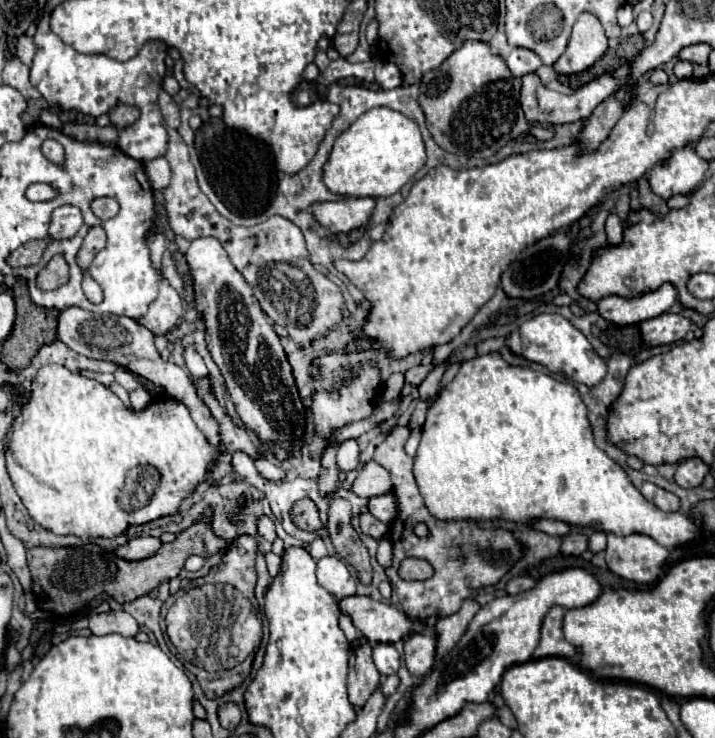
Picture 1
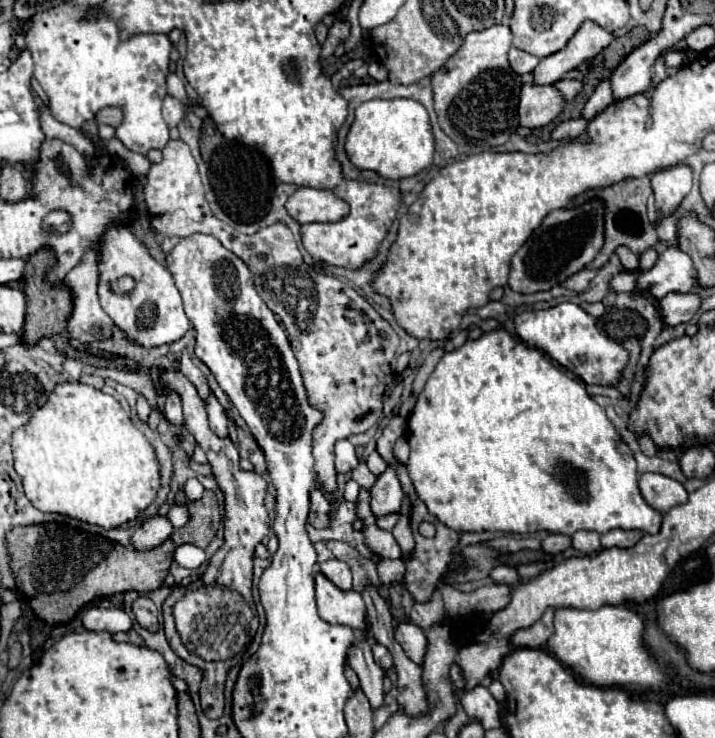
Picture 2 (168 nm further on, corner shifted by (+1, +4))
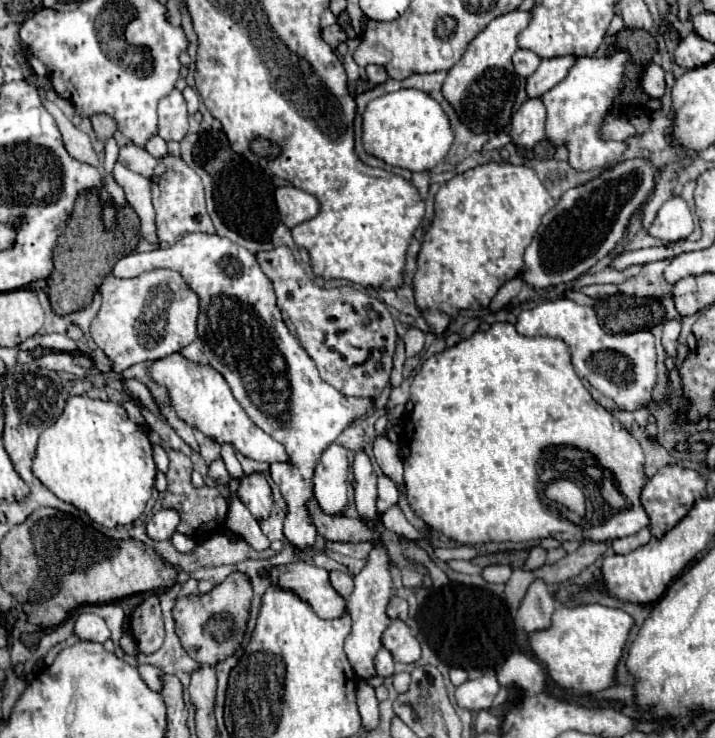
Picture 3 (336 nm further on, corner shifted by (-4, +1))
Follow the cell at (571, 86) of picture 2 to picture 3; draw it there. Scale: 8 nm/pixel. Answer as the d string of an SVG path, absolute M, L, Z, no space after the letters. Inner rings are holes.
M614 53L612 57L578 57L576 65L570 69L566 79L554 85L550 91L542 95L542 101L548 109L546 119L546 137L558 147L562 143L568 145L570 157L568 163L578 171L592 171L614 161L622 151L624 143L618 141L602 141L598 137L598 129L614 101L614 97L622 89L622 73L624 63L628 61L628 53Z

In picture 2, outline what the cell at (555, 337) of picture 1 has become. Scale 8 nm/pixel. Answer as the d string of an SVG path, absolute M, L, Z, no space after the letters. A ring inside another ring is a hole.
M571 302L517 314L515 332L525 344L545 350L553 360L557 360L561 366L565 366L569 372L573 372L587 384L599 382L601 386L617 386L629 362L627 348L611 340L609 336L603 336L595 326L595 318L587 314L581 306Z

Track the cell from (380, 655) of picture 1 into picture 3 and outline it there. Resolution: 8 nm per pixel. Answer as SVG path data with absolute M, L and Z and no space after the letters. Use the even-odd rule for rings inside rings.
M380 649L374 663L376 663L376 673L380 677L390 677L394 673L394 659L388 649Z

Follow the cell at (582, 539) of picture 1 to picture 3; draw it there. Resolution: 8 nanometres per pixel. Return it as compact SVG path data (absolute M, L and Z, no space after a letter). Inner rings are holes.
M532 547L530 549L530 557L528 557L528 561L526 561L526 569L534 569L534 567L540 567L540 565L544 565L546 563L546 555L548 555L548 551L544 549L544 547Z

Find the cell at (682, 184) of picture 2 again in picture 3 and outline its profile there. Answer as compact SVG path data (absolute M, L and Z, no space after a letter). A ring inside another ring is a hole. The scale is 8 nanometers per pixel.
M676 195L670 197L658 211L650 235L662 239L662 241L678 241L688 237L694 231L694 219L688 209L688 203Z

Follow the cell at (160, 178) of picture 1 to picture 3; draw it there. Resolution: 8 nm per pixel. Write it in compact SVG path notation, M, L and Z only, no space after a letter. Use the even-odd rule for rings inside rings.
M154 137L154 139L150 139L150 143L146 145L146 151L152 155L152 157L156 157L156 159L162 159L162 157L166 157L168 155L168 149L166 149L166 141L162 139L162 137Z

